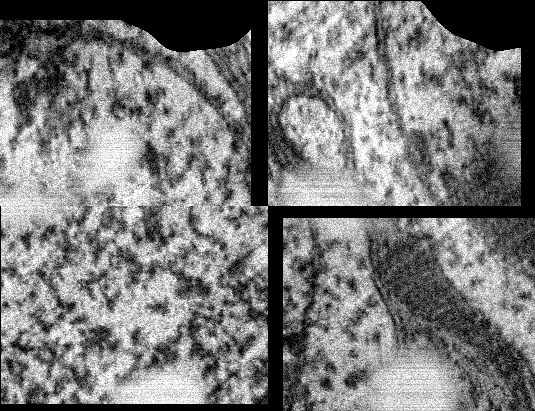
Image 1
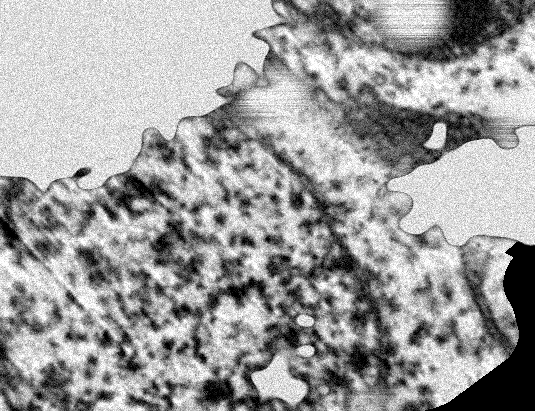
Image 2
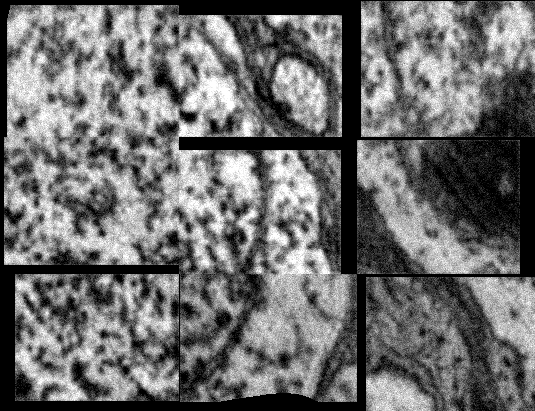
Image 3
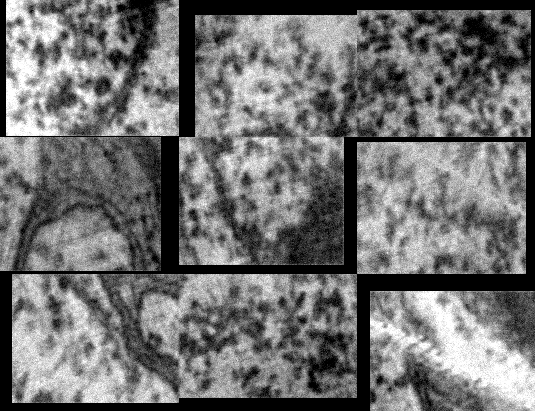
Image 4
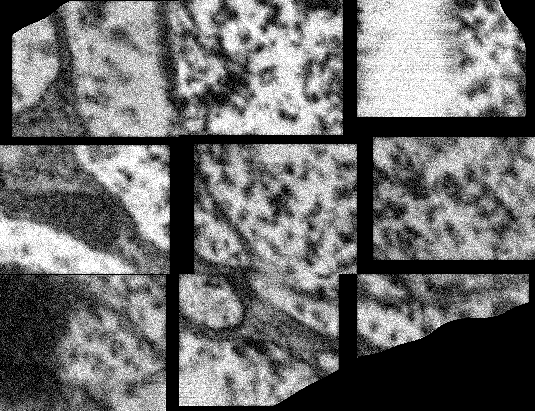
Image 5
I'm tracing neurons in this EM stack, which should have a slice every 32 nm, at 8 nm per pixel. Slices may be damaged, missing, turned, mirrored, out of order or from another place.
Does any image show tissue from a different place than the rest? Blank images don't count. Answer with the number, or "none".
none

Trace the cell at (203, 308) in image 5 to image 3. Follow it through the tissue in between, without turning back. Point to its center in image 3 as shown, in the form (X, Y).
(302, 96)

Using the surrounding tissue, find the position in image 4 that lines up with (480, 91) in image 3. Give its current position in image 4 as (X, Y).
(304, 184)

